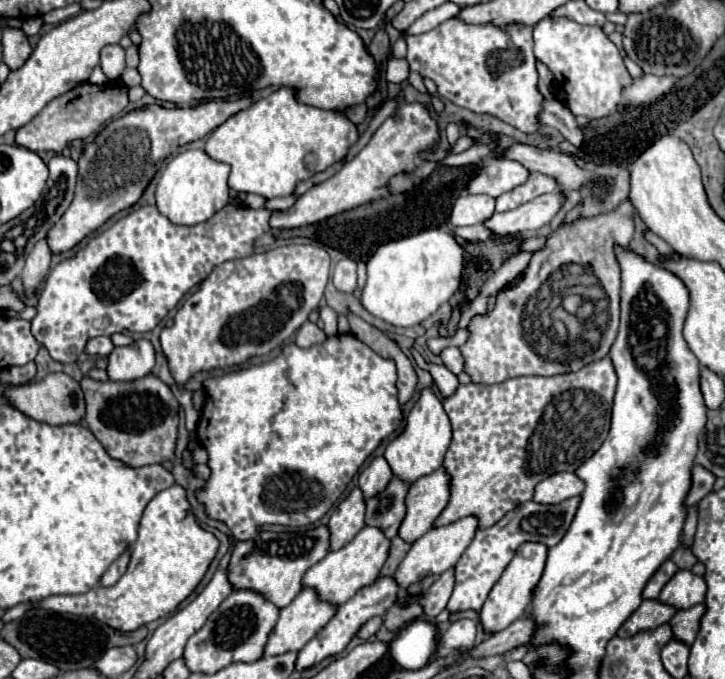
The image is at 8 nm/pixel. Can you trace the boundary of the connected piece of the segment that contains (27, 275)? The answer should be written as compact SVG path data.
M40 239L34 245L32 253L26 257L26 265L24 265L24 271L22 271L22 279L24 279L26 293L36 293L38 285L48 275L50 257L52 257L52 251L48 247L48 241L46 239Z

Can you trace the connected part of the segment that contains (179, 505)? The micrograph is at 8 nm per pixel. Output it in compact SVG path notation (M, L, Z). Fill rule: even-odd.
M180 485L160 491L144 509L138 539L132 545L128 571L112 587L96 585L82 595L54 595L38 603L38 607L56 613L92 617L118 631L136 631L138 627L172 613L202 581L214 555L218 539L204 531L186 501L186 491Z

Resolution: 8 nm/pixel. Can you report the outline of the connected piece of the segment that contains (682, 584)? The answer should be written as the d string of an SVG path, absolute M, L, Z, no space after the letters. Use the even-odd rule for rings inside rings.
M680 569L664 585L664 589L660 593L660 601L674 605L676 609L688 609L688 607L704 601L706 589L708 587L704 585L704 577L694 575L688 569Z

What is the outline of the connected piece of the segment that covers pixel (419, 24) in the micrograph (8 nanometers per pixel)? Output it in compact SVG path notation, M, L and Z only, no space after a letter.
M446 1L444 5L432 9L432 11L428 11L428 13L424 13L420 19L416 19L406 33L416 35L416 33L432 31L434 27L438 27L440 23L444 23L444 21L448 21L448 19L452 19L452 17L456 17L456 5L454 5L452 1Z

